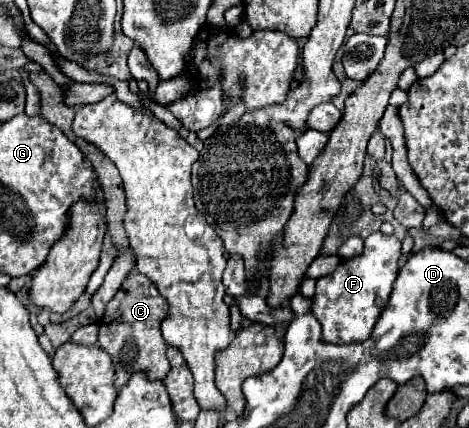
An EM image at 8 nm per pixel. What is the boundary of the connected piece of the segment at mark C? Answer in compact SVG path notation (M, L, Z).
M130 273L114 299L108 301L106 313L100 319L98 345L110 353L116 365L116 387L122 387L130 375L138 371L146 371L152 381L166 377L170 363L166 357L166 341L160 333L160 323L166 315L168 301L158 293L156 285L140 273Z

